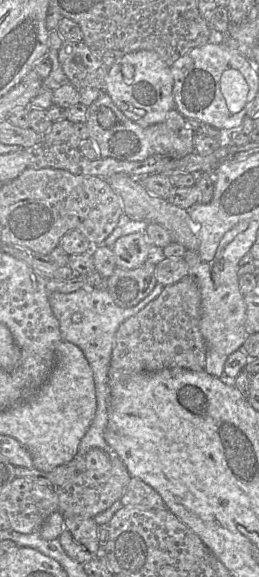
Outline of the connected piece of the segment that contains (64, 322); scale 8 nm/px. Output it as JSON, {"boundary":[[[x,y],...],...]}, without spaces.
{"boundary":[[[157,283],[151,293],[136,306],[123,308],[118,306],[103,287],[93,289],[78,289],[71,293],[49,293],[51,309],[58,320],[61,338],[78,346],[87,359],[94,377],[97,408],[95,416],[80,441],[77,456],[83,456],[90,449],[108,449],[104,438],[104,431],[109,418],[110,386],[108,384],[108,370],[115,342],[115,334],[119,326],[131,316],[136,315],[148,303],[157,298],[165,286]]]}

